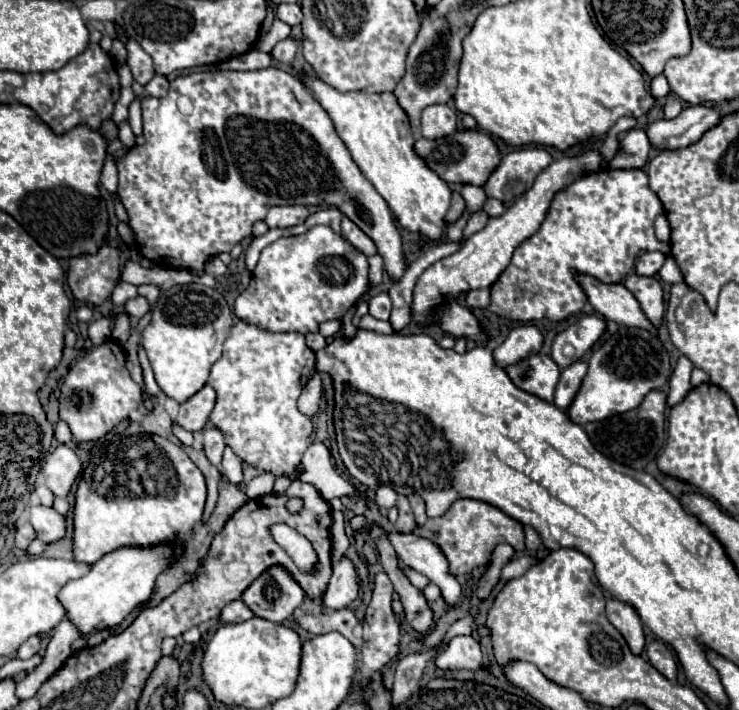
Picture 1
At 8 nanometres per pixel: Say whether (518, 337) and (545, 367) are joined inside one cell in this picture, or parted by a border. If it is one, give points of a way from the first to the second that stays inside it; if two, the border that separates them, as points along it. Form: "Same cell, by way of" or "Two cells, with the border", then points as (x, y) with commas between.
Two cells, with the border (505, 369), (510, 365), (520, 363), (520, 361), (523, 361), (524, 359), (531, 357), (532, 355), (537, 355), (542, 352)

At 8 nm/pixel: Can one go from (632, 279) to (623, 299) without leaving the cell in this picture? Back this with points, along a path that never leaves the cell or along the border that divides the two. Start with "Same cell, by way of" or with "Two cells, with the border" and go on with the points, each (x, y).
Two cells, with the border (623, 284), (636, 297), (646, 317), (659, 328)

